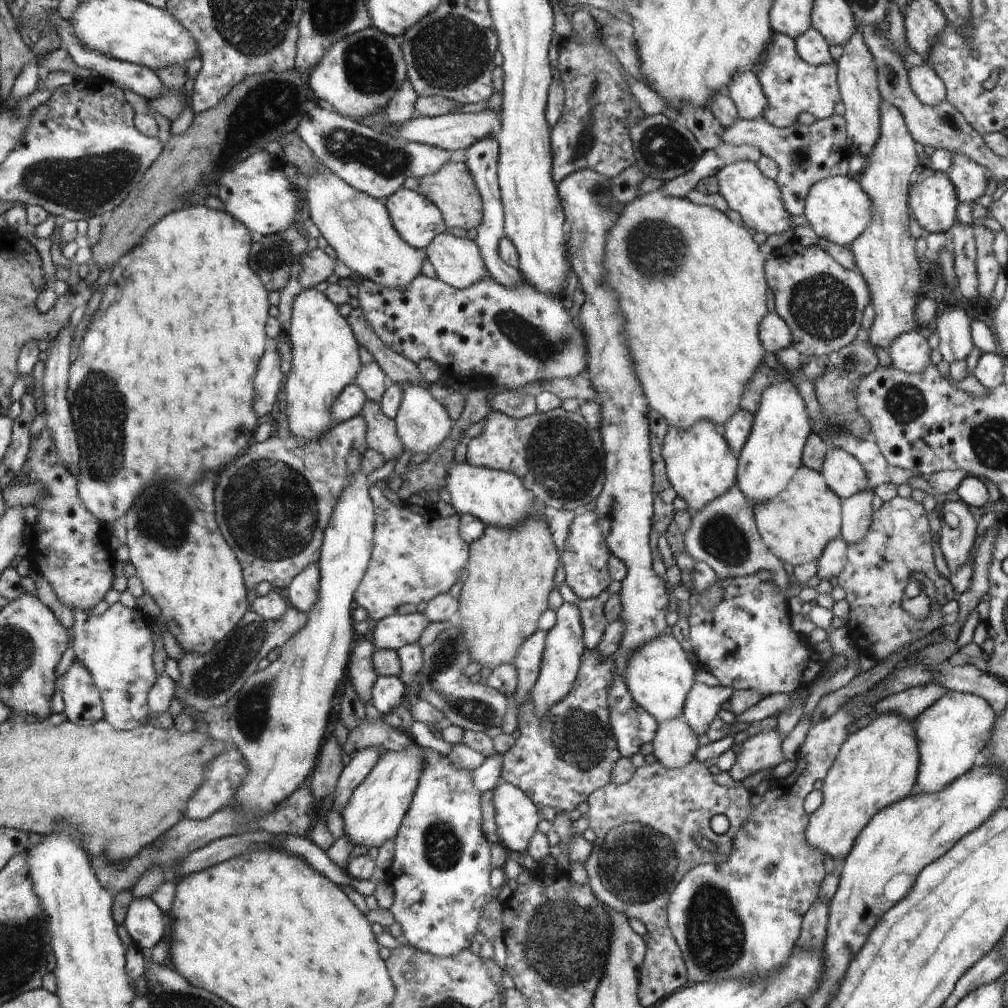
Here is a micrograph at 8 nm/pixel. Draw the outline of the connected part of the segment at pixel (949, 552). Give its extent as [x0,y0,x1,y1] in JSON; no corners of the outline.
[938,496,978,574]

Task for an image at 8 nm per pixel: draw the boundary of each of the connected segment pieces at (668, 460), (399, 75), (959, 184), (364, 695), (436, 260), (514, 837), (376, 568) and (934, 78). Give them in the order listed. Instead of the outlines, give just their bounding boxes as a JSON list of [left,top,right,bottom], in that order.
[[661,422,738,512],[309,26,407,123],[948,154,990,204],[348,639,378,704],[426,234,489,289],[492,781,538,855],[355,485,469,622],[907,61,946,106]]

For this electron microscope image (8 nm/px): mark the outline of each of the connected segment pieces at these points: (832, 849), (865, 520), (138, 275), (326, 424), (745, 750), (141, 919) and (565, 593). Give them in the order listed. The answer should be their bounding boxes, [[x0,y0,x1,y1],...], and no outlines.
[[806,714,919,865],[842,492,875,544],[68,205,270,525],[284,288,362,442],[728,729,787,780],[124,897,167,952],[560,581,609,650]]

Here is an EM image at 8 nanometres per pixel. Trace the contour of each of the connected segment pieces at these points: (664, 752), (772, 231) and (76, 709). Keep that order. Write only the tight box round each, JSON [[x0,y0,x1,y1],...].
[[652,717,699,768],[716,162,796,238],[65,661,106,726]]

